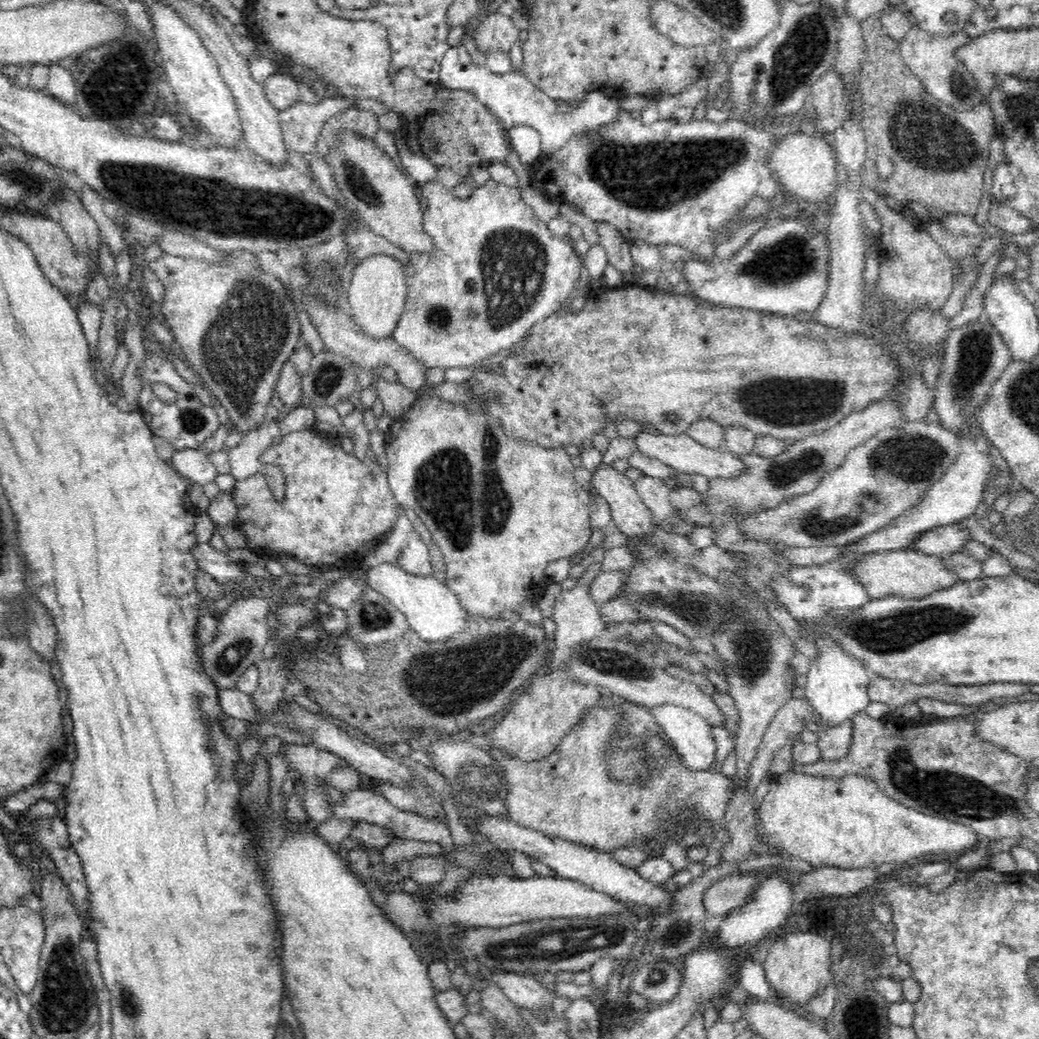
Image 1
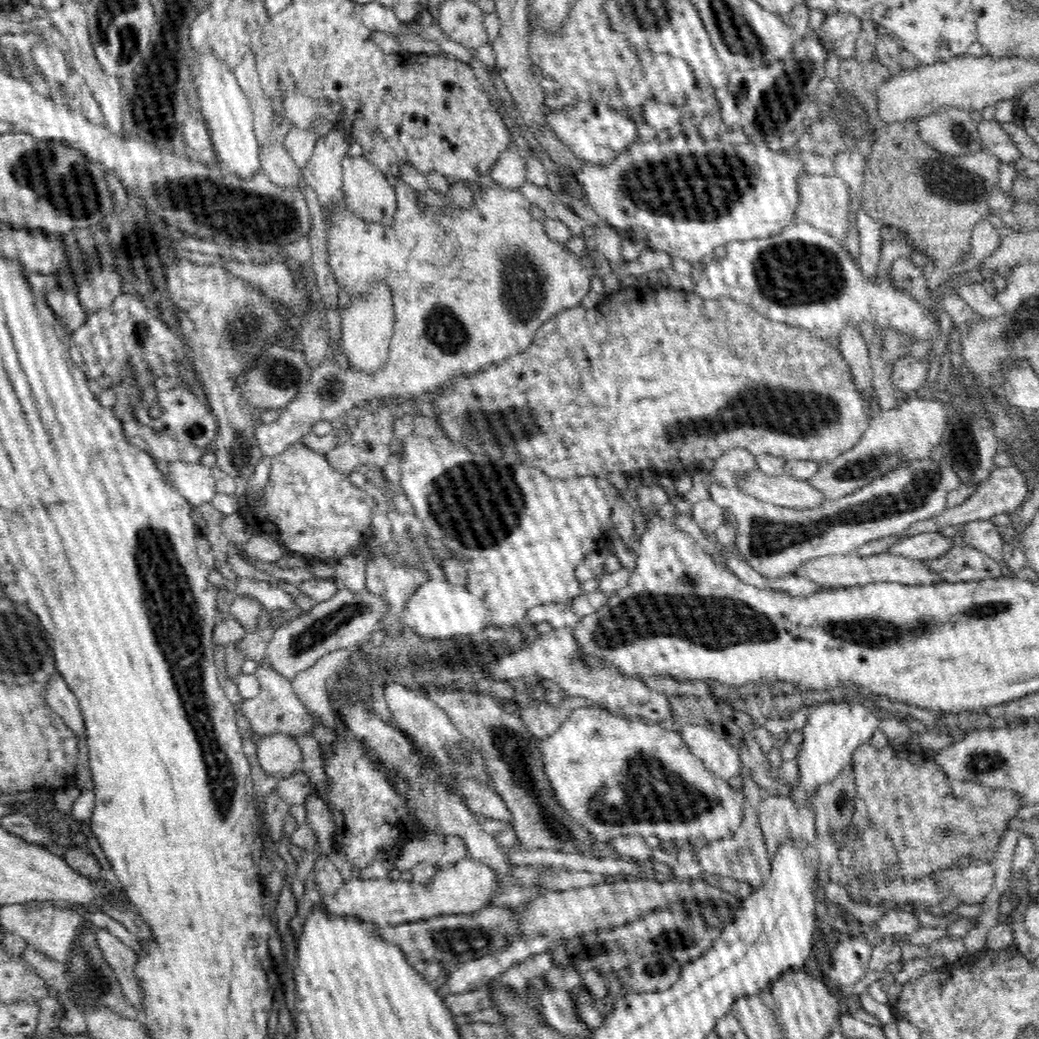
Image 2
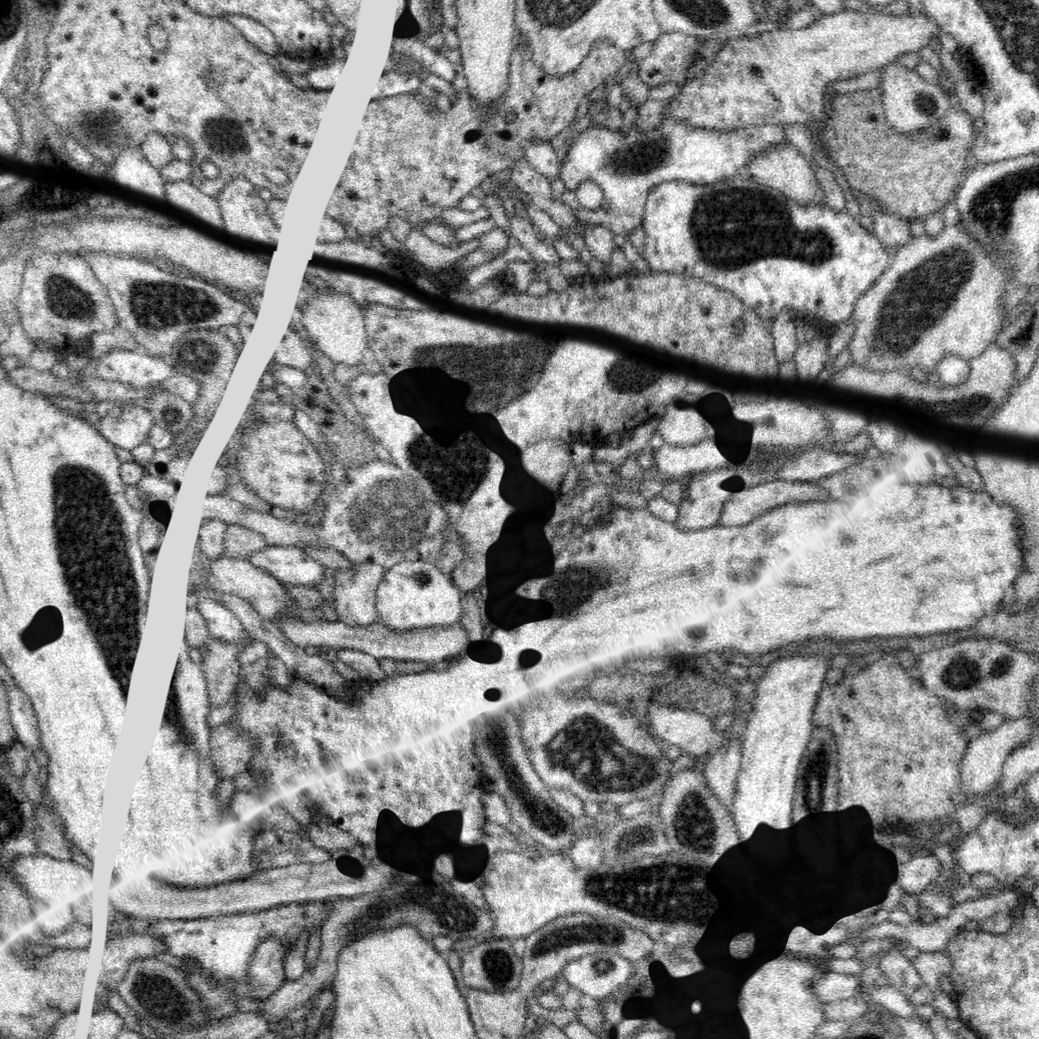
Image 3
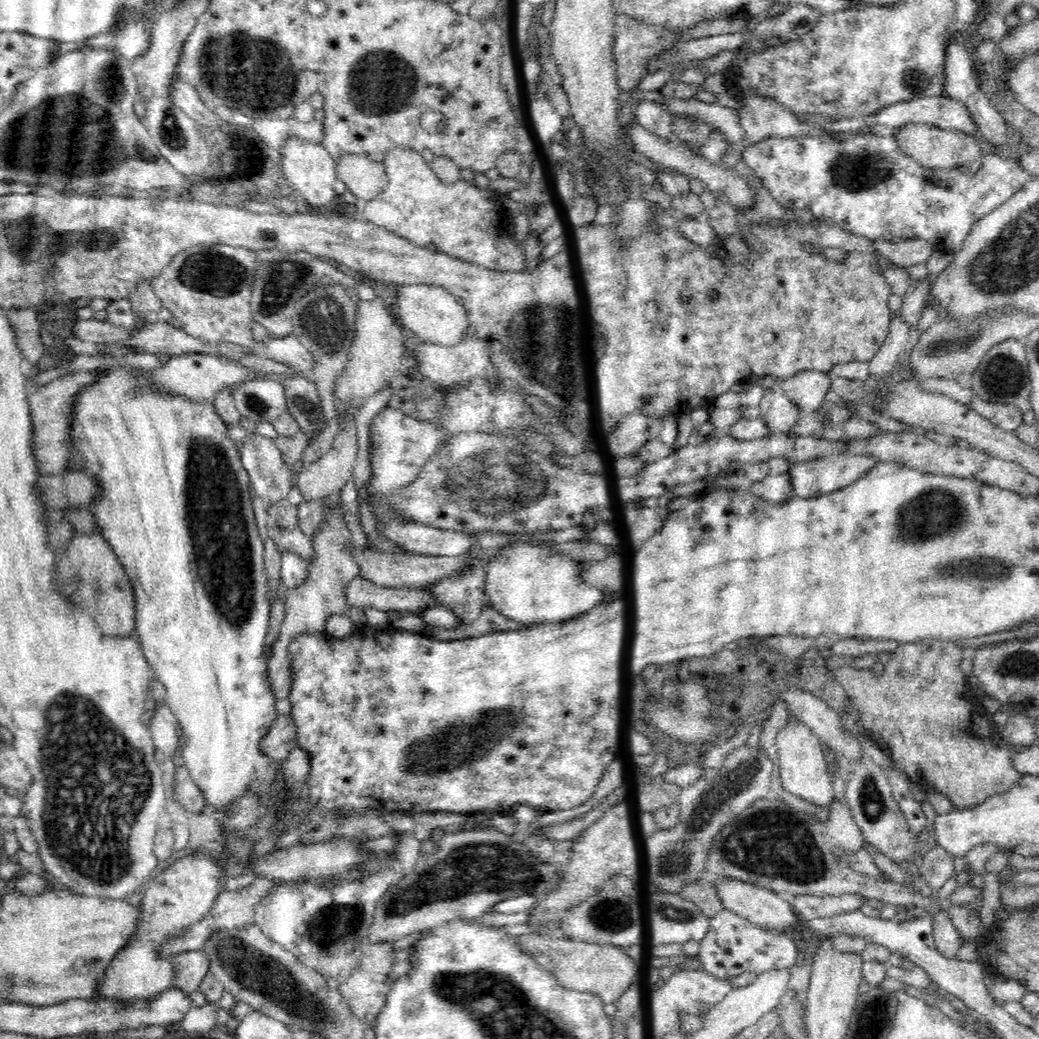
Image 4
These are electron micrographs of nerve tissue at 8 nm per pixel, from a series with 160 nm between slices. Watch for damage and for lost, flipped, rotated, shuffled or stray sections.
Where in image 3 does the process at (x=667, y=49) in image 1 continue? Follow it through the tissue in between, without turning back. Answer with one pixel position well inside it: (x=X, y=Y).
(x=393, y=157)

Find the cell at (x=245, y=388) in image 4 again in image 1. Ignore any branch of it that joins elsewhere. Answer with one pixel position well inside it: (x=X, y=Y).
(x=197, y=468)

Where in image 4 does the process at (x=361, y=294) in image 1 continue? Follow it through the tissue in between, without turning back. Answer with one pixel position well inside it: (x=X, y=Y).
(x=437, y=317)

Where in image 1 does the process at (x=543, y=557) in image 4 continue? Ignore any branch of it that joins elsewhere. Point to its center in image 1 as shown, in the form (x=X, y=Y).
(x=432, y=610)

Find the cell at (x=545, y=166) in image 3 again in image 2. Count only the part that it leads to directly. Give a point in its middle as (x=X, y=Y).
(x=594, y=131)

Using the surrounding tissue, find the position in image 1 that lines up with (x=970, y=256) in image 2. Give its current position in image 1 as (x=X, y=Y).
(x=980, y=228)

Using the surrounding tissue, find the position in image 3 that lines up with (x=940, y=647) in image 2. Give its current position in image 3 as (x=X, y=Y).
(x=904, y=554)

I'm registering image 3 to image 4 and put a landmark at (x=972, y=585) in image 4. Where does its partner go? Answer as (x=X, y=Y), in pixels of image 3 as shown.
(x=915, y=596)

